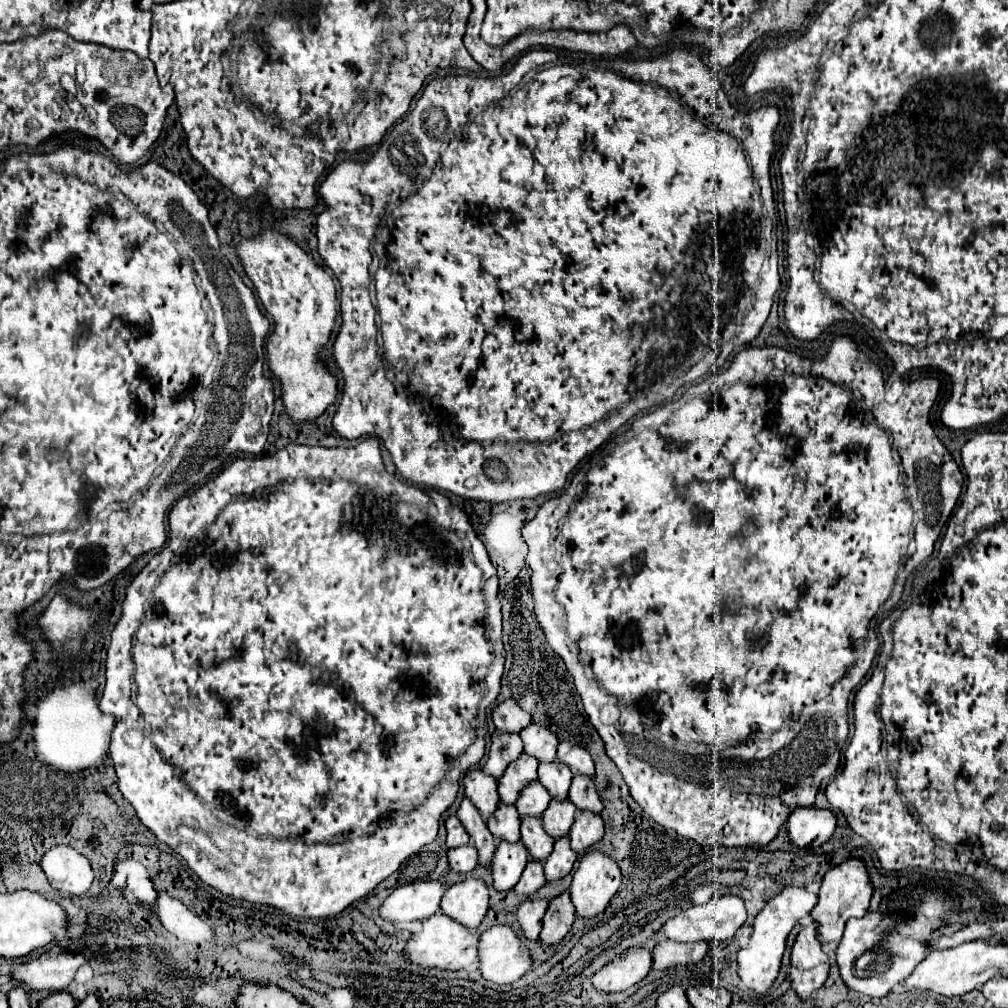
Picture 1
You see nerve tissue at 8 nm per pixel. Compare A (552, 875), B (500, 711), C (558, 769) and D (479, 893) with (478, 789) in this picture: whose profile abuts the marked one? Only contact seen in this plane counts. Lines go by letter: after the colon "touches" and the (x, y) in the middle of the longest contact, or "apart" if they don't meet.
A: apart
B: apart
C: apart
D: apart

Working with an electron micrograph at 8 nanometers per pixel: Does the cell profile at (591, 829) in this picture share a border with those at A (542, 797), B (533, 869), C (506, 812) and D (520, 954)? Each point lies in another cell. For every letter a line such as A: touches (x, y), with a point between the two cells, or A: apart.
A: apart
B: apart
C: apart
D: apart

